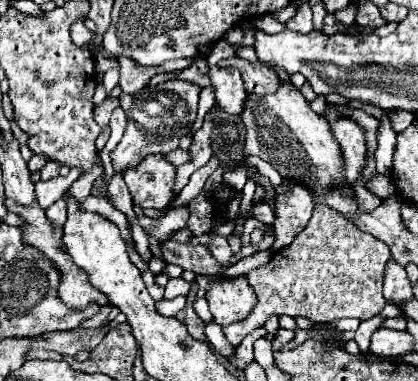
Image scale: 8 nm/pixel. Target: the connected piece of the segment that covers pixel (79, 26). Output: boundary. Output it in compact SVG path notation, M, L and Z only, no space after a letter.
M85 17L78 19L71 27L71 37L73 37L73 43L80 48L87 48L91 45L91 40L95 33L87 29L84 25Z

